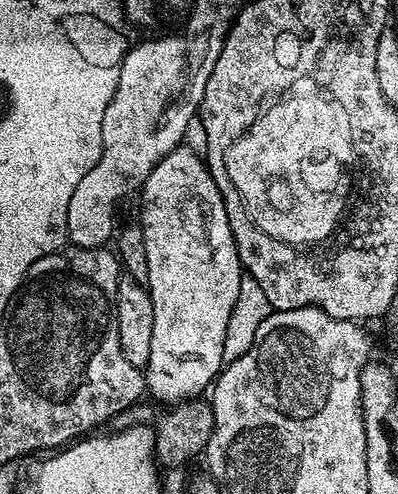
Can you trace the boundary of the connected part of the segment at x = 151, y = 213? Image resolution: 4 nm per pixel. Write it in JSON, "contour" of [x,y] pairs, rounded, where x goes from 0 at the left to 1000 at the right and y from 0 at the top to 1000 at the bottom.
{"contour":[[[457,291],[432,304],[369,356],[349,387],[359,486],[369,494],[369,585],[389,623],[389,656],[379,670],[379,721],[359,745],[372,796],[412,818],[492,808],[528,787],[560,747],[560,688],[570,680],[570,648],[601,607],[611,540],[595,514],[601,496],[575,451],[578,433],[560,397],[530,356],[523,334],[497,306]]]}

